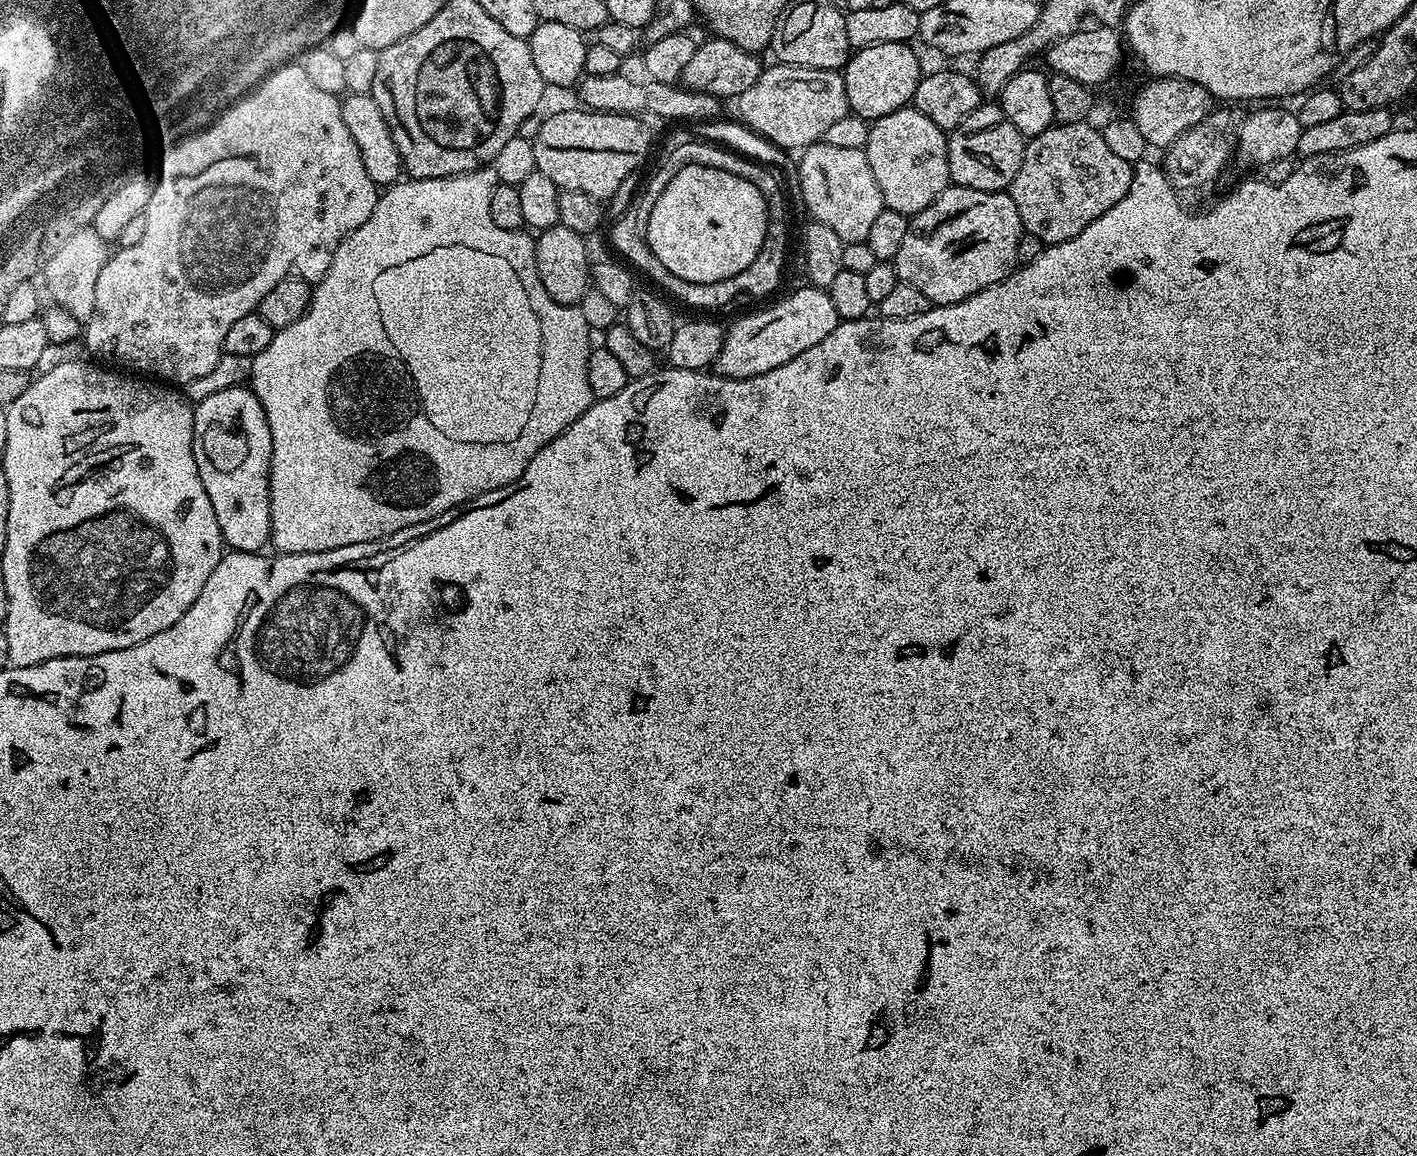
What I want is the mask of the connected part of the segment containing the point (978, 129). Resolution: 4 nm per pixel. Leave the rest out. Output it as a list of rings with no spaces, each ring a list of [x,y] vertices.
[[[984,102],[979,108],[966,118],[948,136],[948,175],[953,185],[961,188],[973,188],[983,192],[1003,192],[1011,189],[1014,182],[1014,174],[1018,174],[1018,166],[1022,166],[1022,154],[1026,137],[1006,118],[1006,114],[1000,108],[999,103]]]

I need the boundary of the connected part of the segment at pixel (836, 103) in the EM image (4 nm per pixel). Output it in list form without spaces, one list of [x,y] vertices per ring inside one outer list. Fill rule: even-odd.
[[[779,62],[773,63],[773,65],[773,68],[765,67],[761,71],[758,82],[754,82],[754,86],[750,86],[750,90],[746,90],[734,100],[737,110],[740,111],[739,119],[758,135],[781,149],[803,150],[810,147],[811,144],[823,141],[826,129],[833,122],[838,122],[850,115],[844,77],[839,71],[818,70],[810,66],[794,66]]]

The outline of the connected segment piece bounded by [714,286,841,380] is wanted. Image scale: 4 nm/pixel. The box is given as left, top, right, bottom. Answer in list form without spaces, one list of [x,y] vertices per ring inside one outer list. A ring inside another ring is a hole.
[[[803,287],[761,312],[752,312],[732,325],[729,323],[724,333],[724,345],[714,363],[715,375],[741,380],[766,374],[778,366],[786,366],[786,362],[790,362],[790,358],[798,358],[802,350],[818,346],[830,330],[837,328],[841,319],[838,310],[834,310],[834,302],[828,291]]]

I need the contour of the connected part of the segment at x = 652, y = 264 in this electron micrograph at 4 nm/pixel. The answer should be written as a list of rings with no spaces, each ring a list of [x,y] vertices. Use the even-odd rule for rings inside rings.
[[[701,138],[688,140],[685,144],[670,149],[668,157],[649,174],[648,181],[646,179],[643,181],[642,187],[632,198],[629,207],[611,221],[613,223],[612,244],[616,247],[617,252],[615,255],[621,261],[631,265],[637,273],[639,273],[638,271],[645,272],[654,283],[661,284],[670,295],[677,296],[682,303],[689,304],[692,308],[724,308],[731,300],[736,300],[739,296],[770,295],[779,286],[780,279],[784,276],[784,259],[788,256],[788,216],[790,217],[790,204],[786,199],[785,189],[782,184],[782,189],[780,189],[780,184],[772,177],[772,173],[774,172],[771,167],[756,163],[719,143],[711,143]],[[691,164],[711,166],[718,170],[726,170],[738,178],[746,178],[754,186],[758,186],[765,202],[768,203],[768,229],[766,238],[762,242],[762,250],[758,250],[758,258],[754,258],[754,262],[750,262],[750,266],[746,270],[742,270],[742,274],[734,274],[734,278],[722,278],[722,282],[706,282],[705,284],[686,282],[682,278],[670,274],[670,270],[666,270],[666,266],[662,266],[662,262],[658,262],[654,250],[650,250],[648,245],[648,223],[650,214],[654,210],[654,202],[658,202],[662,190],[666,190],[666,186],[670,186],[670,178],[674,178],[674,174],[678,174],[678,170]]]

